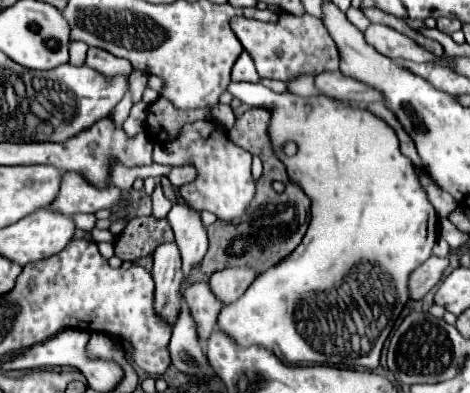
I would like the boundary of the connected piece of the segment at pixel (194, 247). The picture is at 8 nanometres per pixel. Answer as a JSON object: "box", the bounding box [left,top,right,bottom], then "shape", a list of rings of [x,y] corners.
{"box":[166,204,208,290],"shape":[[[186,204],[172,206],[166,218],[174,230],[176,244],[182,254],[182,272],[184,272],[182,290],[184,290],[186,278],[196,268],[196,264],[202,262],[208,250],[208,236],[206,236],[206,228],[202,226],[200,216],[194,210],[190,210]]]}

